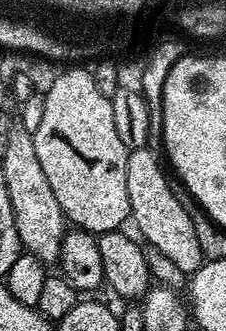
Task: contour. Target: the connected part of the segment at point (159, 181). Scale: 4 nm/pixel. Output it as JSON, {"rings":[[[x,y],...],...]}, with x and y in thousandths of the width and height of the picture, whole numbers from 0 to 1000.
{"rings":[[[646,441],[606,444],[566,459],[566,483],[558,486],[558,583],[575,583],[580,671],[588,677],[602,671],[602,686],[619,695],[624,710],[615,710],[615,719],[650,743],[712,755],[748,789],[770,789],[770,801],[788,801],[788,813],[805,813],[823,825],[872,819],[912,785],[894,764],[894,740],[876,740],[876,704],[858,704],[858,668],[841,668],[823,631],[805,631],[788,595],[770,595],[761,580],[765,544],[757,538],[743,541],[721,498],[708,495],[704,474],[673,453],[668,441]]]}

